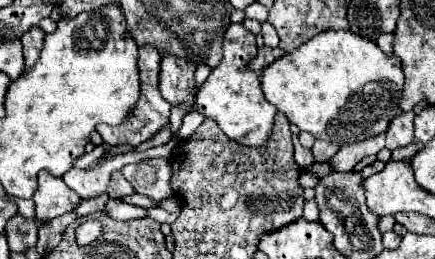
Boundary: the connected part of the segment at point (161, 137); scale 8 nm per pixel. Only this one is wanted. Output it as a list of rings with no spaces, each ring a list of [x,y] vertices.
[[[167,125],[164,128],[162,128],[155,136],[153,136],[153,138],[135,147],[133,151],[143,151],[156,146],[163,145],[167,143],[171,138],[172,138],[172,133],[170,130],[170,126]]]

